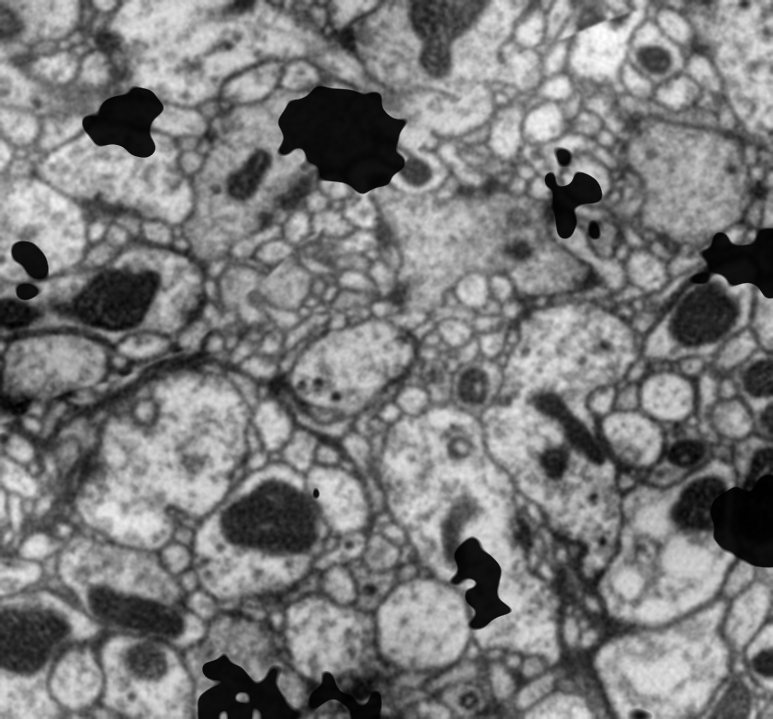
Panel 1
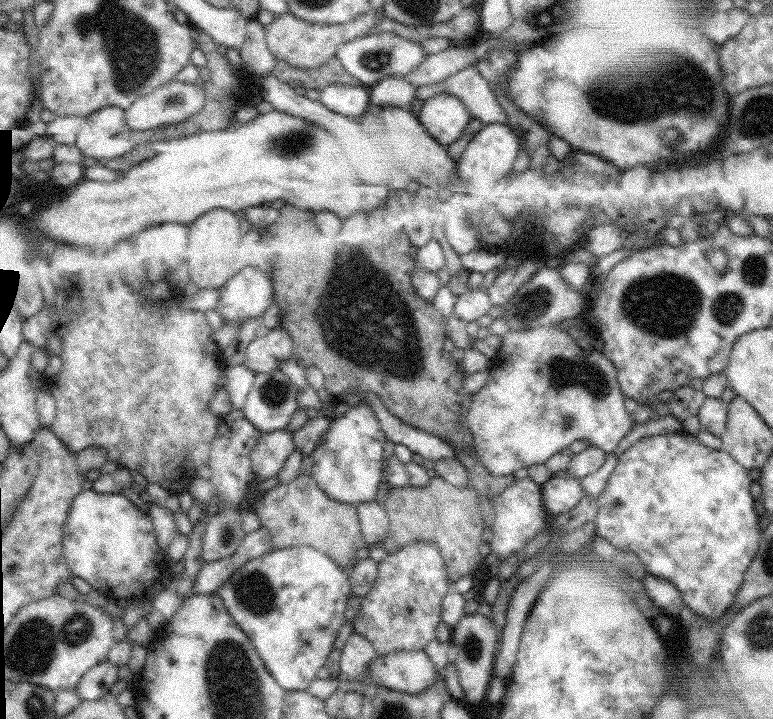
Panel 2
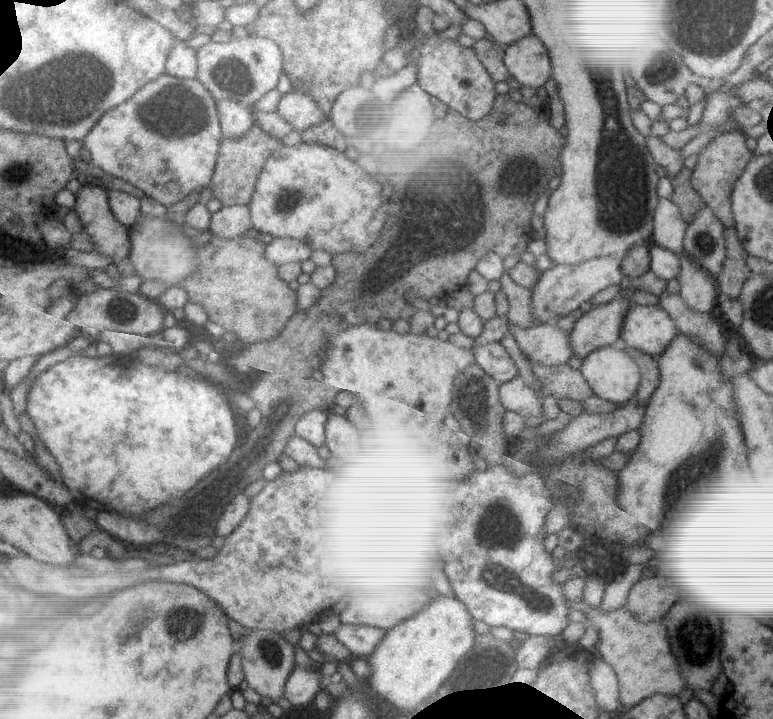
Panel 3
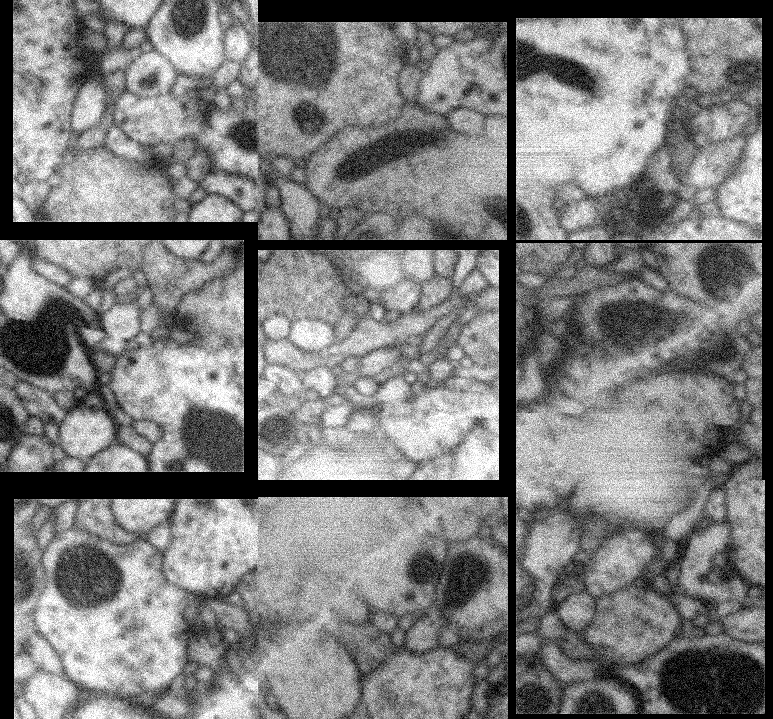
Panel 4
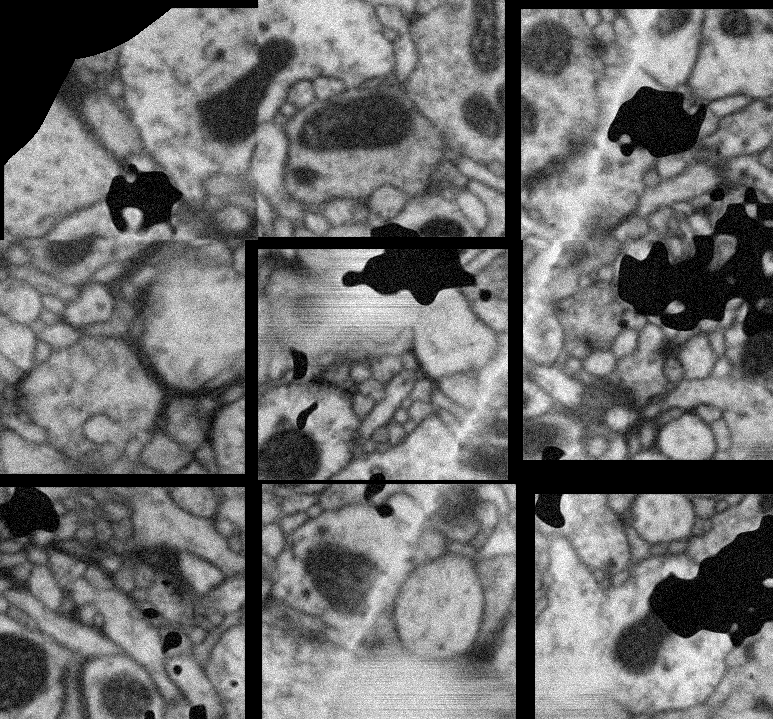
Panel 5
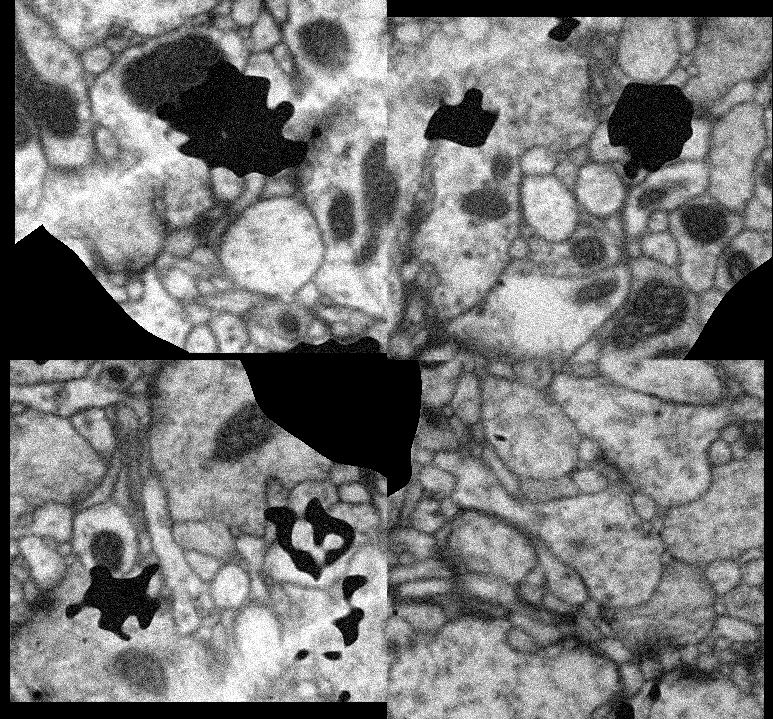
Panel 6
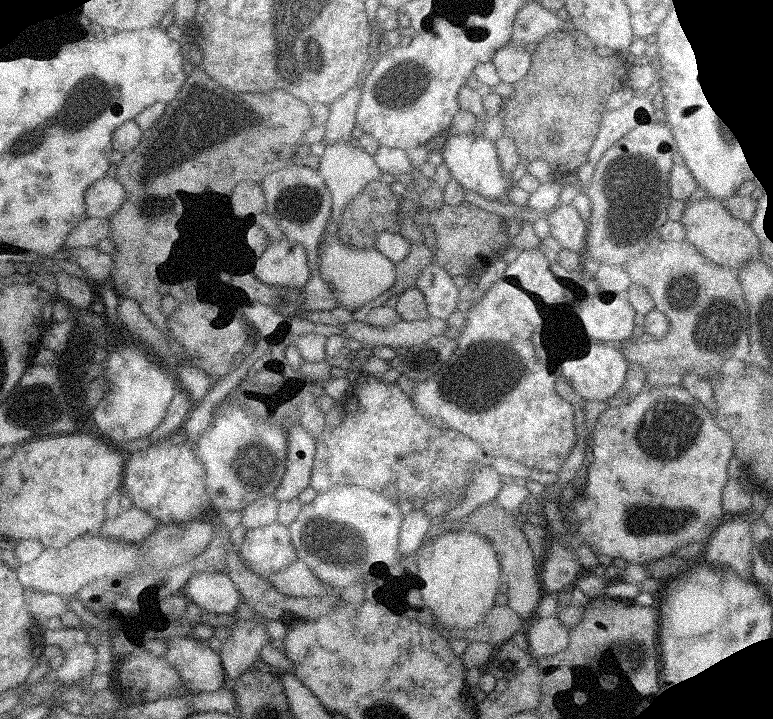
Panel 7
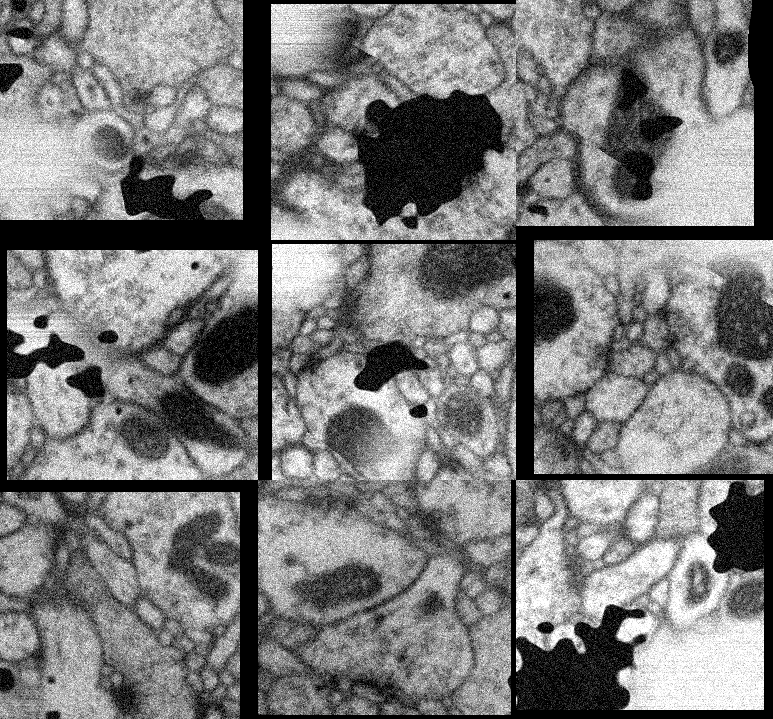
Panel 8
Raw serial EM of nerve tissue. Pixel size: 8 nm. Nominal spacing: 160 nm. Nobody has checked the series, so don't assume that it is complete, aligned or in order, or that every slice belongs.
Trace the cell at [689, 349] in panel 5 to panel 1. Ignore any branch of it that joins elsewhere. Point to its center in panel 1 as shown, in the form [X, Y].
[645, 271]

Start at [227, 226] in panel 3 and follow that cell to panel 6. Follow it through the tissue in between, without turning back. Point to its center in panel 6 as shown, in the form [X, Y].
[723, 577]

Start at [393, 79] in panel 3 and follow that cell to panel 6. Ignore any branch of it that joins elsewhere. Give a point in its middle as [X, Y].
[93, 424]

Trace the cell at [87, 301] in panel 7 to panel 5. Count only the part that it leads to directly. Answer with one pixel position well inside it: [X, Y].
[204, 97]

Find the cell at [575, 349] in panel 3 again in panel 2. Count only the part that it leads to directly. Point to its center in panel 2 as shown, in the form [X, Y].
[421, 156]

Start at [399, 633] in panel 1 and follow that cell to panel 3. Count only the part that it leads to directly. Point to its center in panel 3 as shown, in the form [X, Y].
[415, 659]

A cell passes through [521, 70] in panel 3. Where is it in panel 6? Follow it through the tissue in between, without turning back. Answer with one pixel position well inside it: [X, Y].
[256, 635]

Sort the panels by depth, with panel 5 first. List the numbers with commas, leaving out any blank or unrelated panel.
5, 7, 4, 1, 6, 8, 2, 3

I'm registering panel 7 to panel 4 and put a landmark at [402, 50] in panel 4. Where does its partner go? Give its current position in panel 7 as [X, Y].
[193, 30]

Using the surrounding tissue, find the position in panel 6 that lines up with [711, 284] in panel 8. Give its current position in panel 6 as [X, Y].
[358, 148]

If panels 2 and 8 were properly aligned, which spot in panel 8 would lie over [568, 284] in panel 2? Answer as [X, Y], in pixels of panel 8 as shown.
[491, 467]

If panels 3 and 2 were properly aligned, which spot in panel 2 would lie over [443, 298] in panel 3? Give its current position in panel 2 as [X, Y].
[458, 324]

